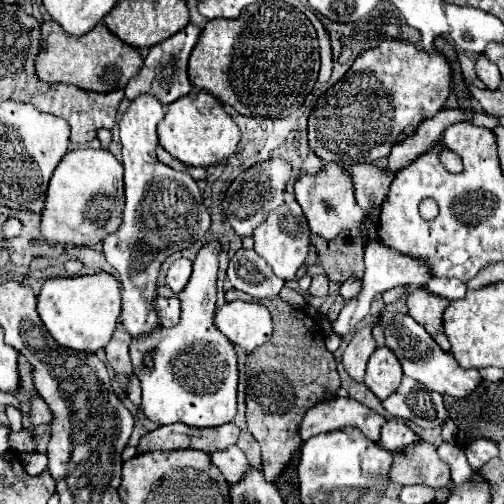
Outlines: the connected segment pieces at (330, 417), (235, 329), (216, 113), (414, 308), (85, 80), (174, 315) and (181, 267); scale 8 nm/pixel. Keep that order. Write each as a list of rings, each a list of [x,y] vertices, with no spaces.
[[[332,398],[324,400],[322,404],[316,404],[306,412],[300,432],[302,438],[308,440],[314,434],[320,432],[332,432],[344,426],[356,426],[362,430],[362,434],[374,442],[380,440],[380,428],[384,426],[386,418],[370,410],[368,406],[352,400],[352,398]]]
[[[226,302],[216,310],[216,326],[246,352],[262,346],[272,334],[270,312],[258,302]]]
[[[192,90],[168,106],[166,116],[158,124],[158,144],[186,166],[208,168],[232,156],[240,142],[240,128],[224,106],[208,92]]]
[[[418,288],[412,294],[408,294],[406,298],[406,306],[408,306],[408,314],[428,330],[428,334],[440,344],[440,348],[444,352],[450,352],[450,344],[448,338],[444,334],[444,326],[442,326],[442,314],[446,310],[450,302],[446,298],[440,298],[432,292],[428,292],[426,288]]]
[[[46,20],[40,26],[40,38],[42,46],[34,66],[36,66],[36,76],[48,84],[64,82],[64,84],[74,84],[88,92],[104,94],[104,92],[124,90],[128,80],[136,76],[142,68],[142,56],[138,54],[138,50],[118,40],[102,22],[96,24],[84,36],[70,36],[60,28],[58,22]]]
[[[170,296],[170,298],[156,298],[156,312],[160,318],[160,324],[170,328],[176,324],[176,320],[180,318],[180,302],[178,296]]]
[[[178,258],[166,274],[166,286],[174,294],[178,294],[186,286],[186,280],[190,280],[190,272],[192,272],[192,262],[186,258]]]

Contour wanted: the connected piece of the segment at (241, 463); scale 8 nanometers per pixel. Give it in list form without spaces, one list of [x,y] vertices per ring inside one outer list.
[[[228,446],[224,450],[212,452],[210,462],[226,476],[230,484],[234,484],[234,480],[238,480],[238,476],[242,476],[242,472],[250,468],[250,462],[246,460],[244,452],[238,446]]]

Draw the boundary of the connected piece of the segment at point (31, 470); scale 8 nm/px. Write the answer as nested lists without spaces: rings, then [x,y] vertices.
[[[22,454],[22,466],[28,476],[36,476],[46,470],[46,454]]]

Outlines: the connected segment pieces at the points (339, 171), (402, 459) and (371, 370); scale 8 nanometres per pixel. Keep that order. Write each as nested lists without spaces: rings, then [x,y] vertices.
[[[330,162],[324,164],[320,168],[318,174],[314,176],[302,176],[296,186],[296,200],[304,210],[304,216],[308,218],[310,230],[312,234],[324,238],[324,240],[334,240],[334,236],[338,236],[338,232],[346,230],[346,228],[360,228],[366,222],[366,214],[362,212],[362,208],[358,206],[356,198],[354,198],[354,188],[352,188],[352,178],[346,172],[346,168],[338,162]]]
[[[418,442],[410,448],[394,452],[394,468],[390,470],[390,480],[402,486],[446,486],[450,484],[450,468],[436,454],[436,446],[428,442]]]
[[[382,346],[382,348],[376,348],[376,352],[368,360],[364,384],[380,400],[386,400],[392,392],[396,392],[398,384],[402,382],[402,376],[404,376],[402,366],[400,366],[396,354],[390,348]]]

